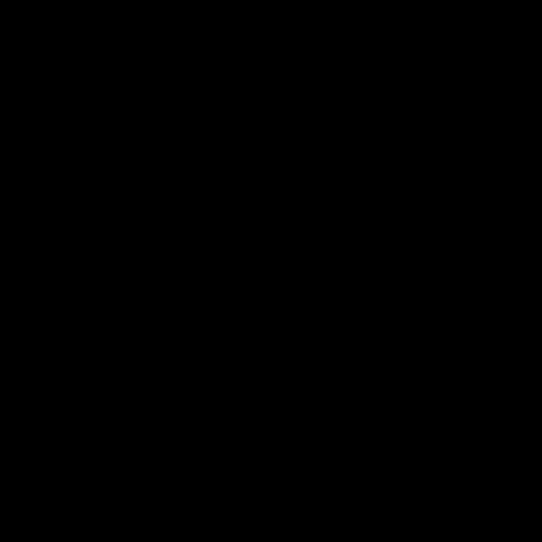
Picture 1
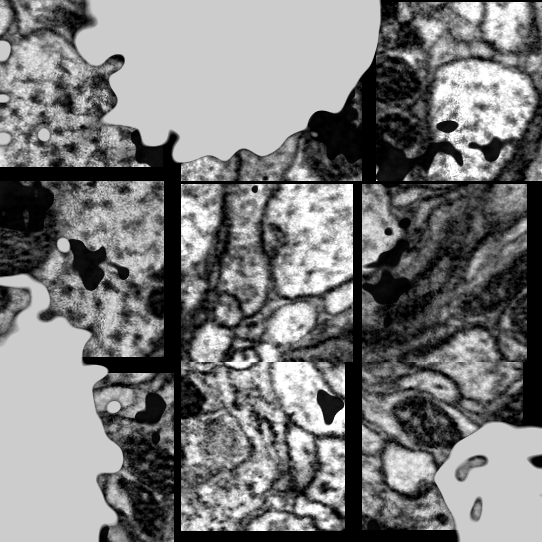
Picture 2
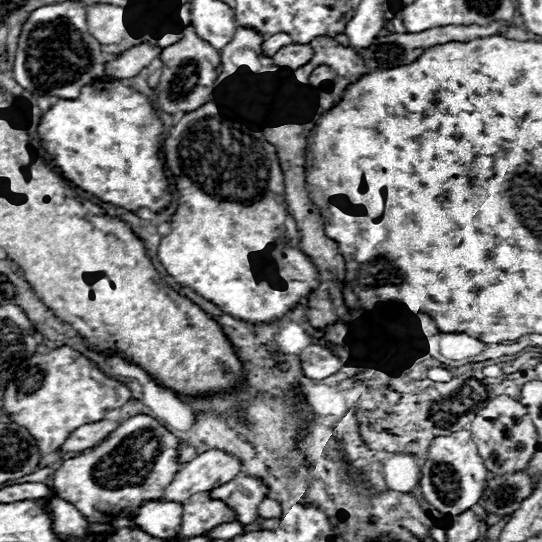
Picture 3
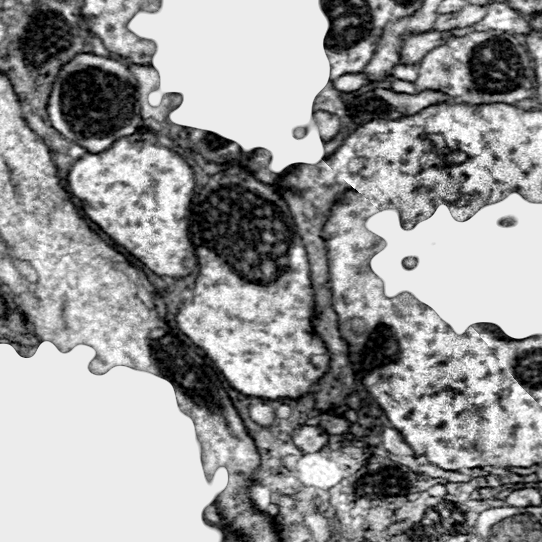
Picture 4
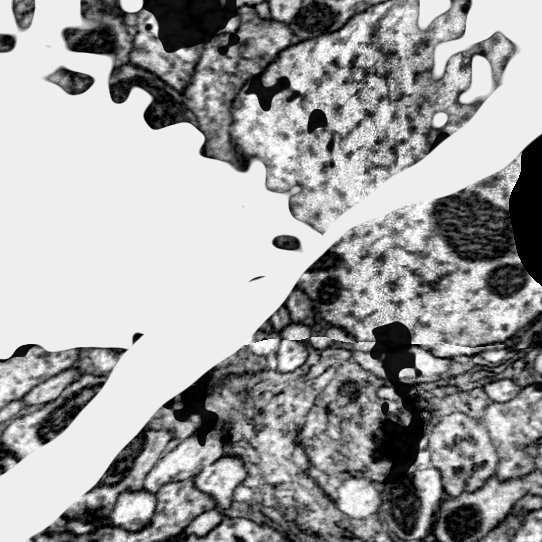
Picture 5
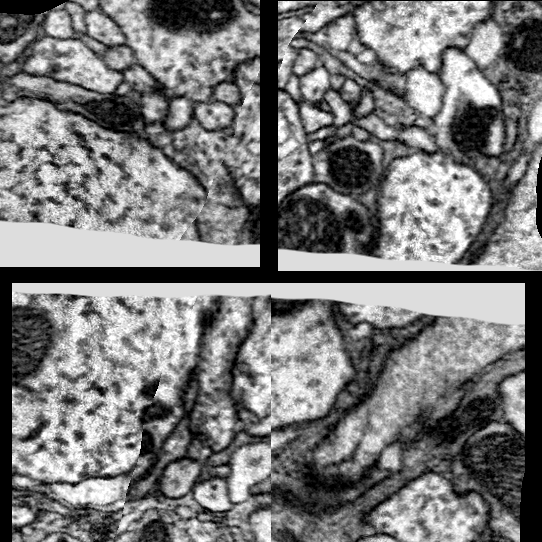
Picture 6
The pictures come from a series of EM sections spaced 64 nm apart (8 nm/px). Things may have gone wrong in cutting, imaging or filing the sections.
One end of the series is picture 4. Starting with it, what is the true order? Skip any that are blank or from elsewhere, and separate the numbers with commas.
4, 3, 5, 6, 2

